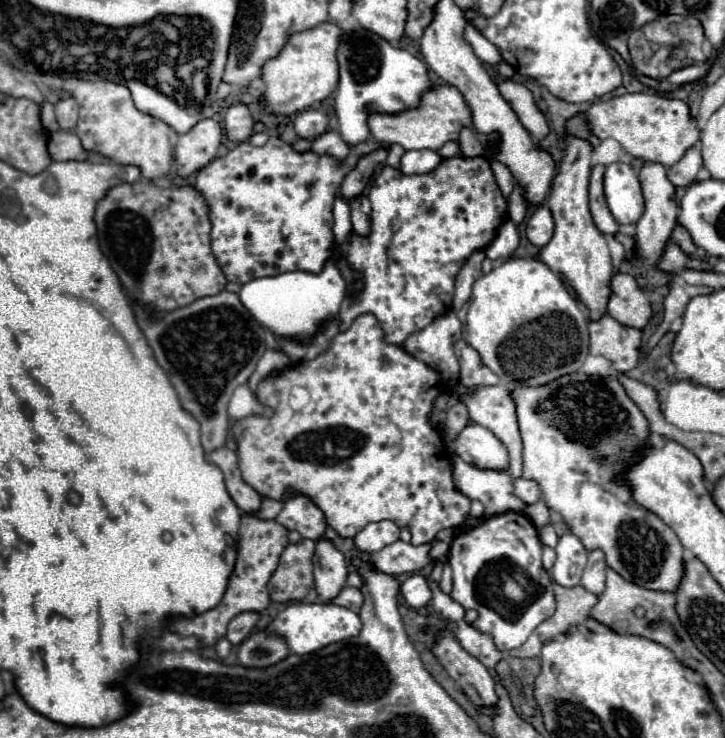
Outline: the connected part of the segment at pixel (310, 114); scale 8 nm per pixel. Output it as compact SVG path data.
M304 110L294 118L294 130L300 138L316 138L328 130L328 116L320 110Z

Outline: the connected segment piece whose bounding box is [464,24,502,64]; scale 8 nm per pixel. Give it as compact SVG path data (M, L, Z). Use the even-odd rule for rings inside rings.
M466 24L466 28L464 28L464 40L472 46L474 54L476 54L482 62L486 62L486 64L500 64L502 56L500 56L500 52L498 52L498 48L496 48L490 40L486 40L486 38L478 32L478 28L474 28L472 24Z

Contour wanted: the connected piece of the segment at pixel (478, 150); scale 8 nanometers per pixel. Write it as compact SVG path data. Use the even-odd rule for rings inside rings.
M464 128L462 134L460 134L460 148L462 148L462 154L466 158L476 158L476 156L484 156L484 146L480 142L480 138L472 132L472 128Z

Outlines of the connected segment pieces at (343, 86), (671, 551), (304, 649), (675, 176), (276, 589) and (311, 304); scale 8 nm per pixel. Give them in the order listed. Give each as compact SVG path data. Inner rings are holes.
M368 30L346 32L342 36L338 46L338 64L340 84L336 90L334 108L340 134L350 146L368 140L370 114L400 114L418 108L422 94L434 88L428 78L428 68L422 60Z
M576 372L542 388L518 388L512 396L516 400L516 414L524 442L522 476L538 480L548 508L564 518L568 528L588 550L602 548L606 564L624 580L646 590L676 592L684 576L680 540L674 540L670 526L664 526L658 516L646 512L640 504L634 504L626 488L618 488L614 480L610 480L610 476L614 476L614 468L618 468L618 464L626 464L626 460L634 460L634 452L642 448L642 440L648 440L648 420L626 396L618 380L610 380L610 384L606 384L606 380L594 380L592 376Z
M314 602L314 604L290 604L282 612L276 614L276 618L266 626L266 632L274 632L282 636L288 644L288 650L294 654L310 654L316 652L332 642L356 636L362 628L360 616L356 612L350 612L348 608L336 606L336 604L324 604L324 602Z
M694 146L684 154L684 158L678 164L668 168L668 180L678 188L686 188L696 180L700 168L702 168L702 154Z
M300 540L296 544L286 546L280 556L280 564L268 584L268 592L274 602L302 600L314 588L312 556L312 540Z
M338 196L334 202L334 254L330 260L326 260L322 272L310 274L310 272L284 272L270 278L256 278L246 284L242 284L242 290L238 292L242 304L248 308L248 312L266 328L270 328L276 336L310 336L314 332L314 324L318 320L326 320L326 316L336 316L340 310L340 304L346 296L346 280L338 268L338 262L342 258L342 246L350 240L352 234L352 222L350 222L350 208L348 202Z

